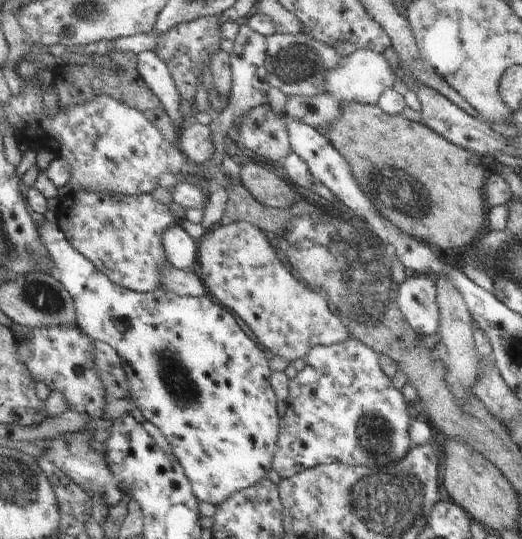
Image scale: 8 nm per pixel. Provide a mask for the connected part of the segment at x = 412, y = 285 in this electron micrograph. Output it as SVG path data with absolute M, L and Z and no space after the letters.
M413 273L398 287L396 298L405 322L418 336L438 334L438 307L433 278Z

